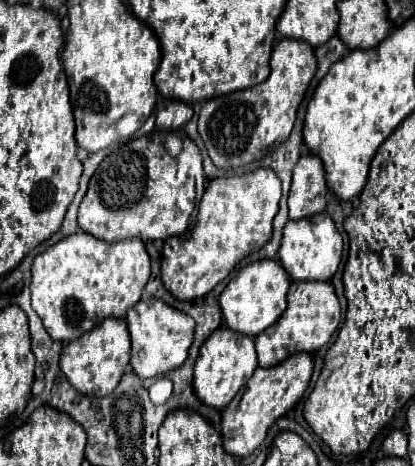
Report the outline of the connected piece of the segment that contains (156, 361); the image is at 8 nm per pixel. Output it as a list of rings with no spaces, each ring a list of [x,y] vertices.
[[[148,298],[148,300],[140,300],[136,306],[128,310],[126,322],[132,340],[130,366],[140,378],[162,376],[182,366],[182,362],[188,356],[188,348],[194,340],[194,320],[188,314],[164,304],[158,298]]]

